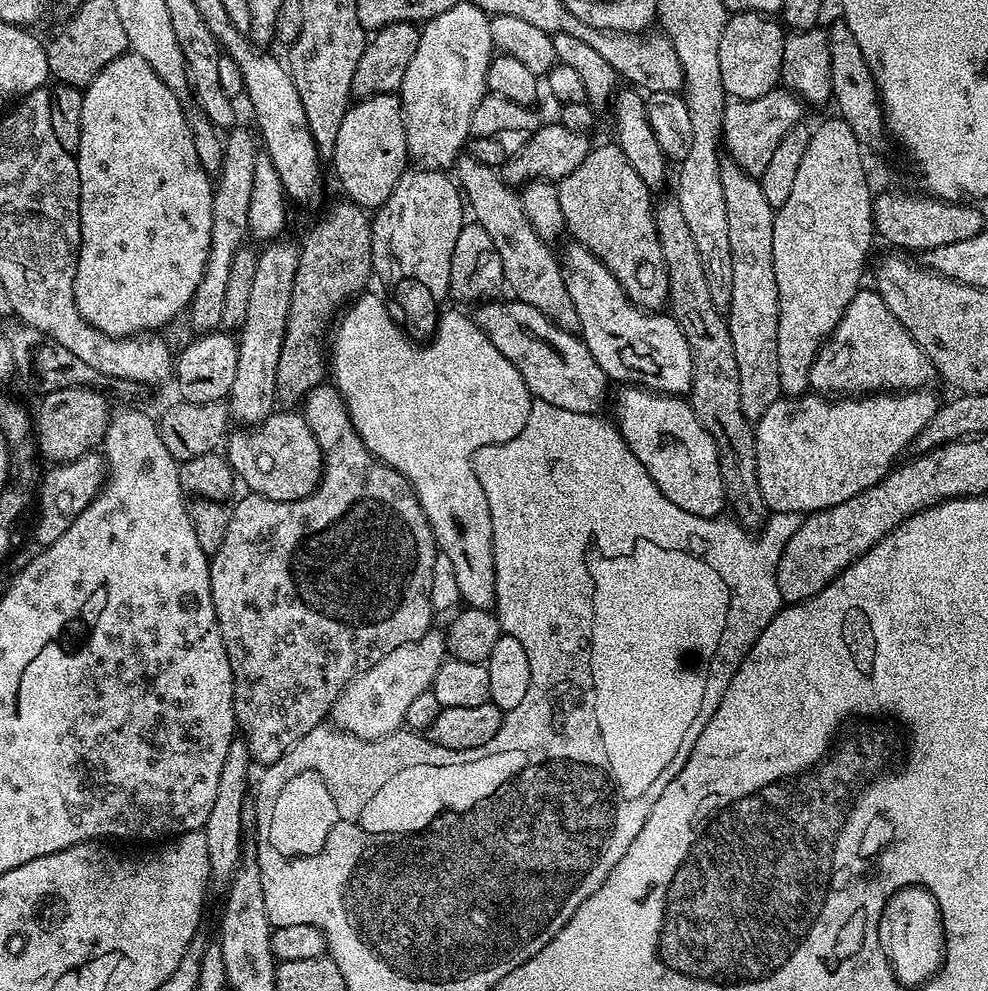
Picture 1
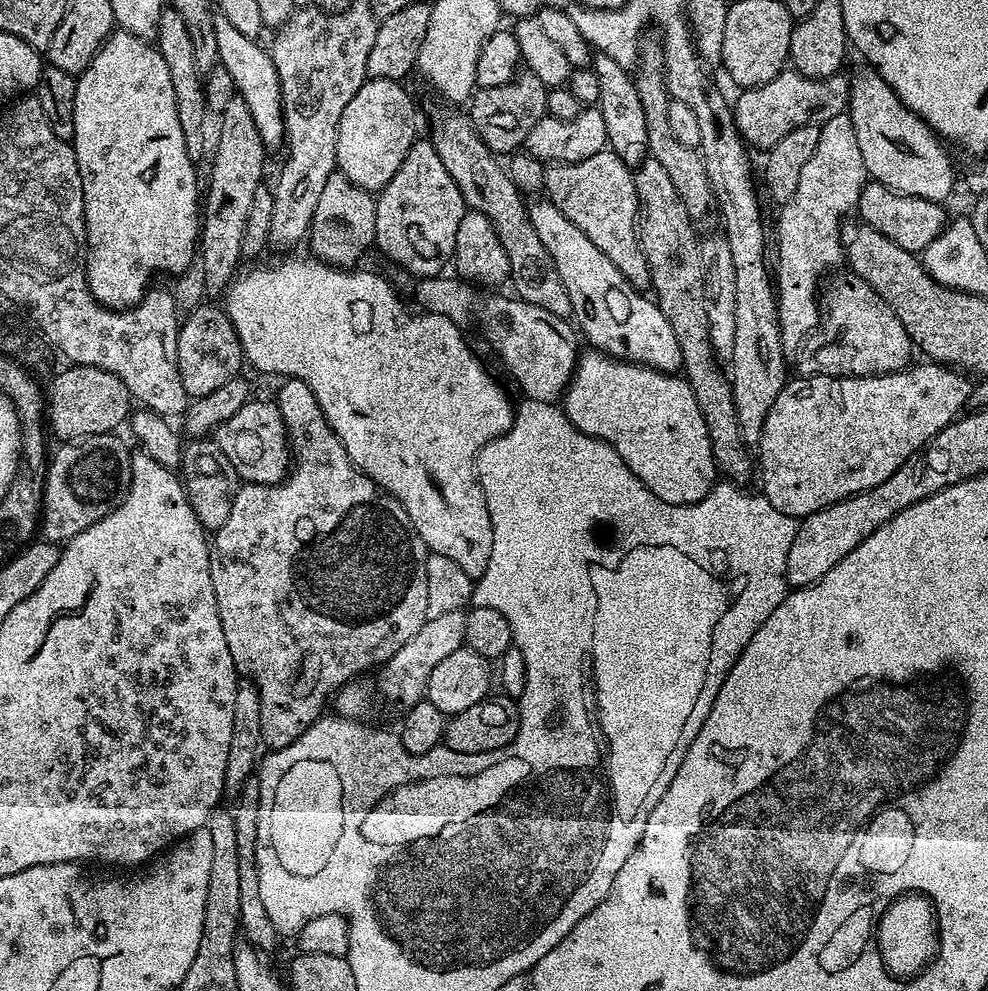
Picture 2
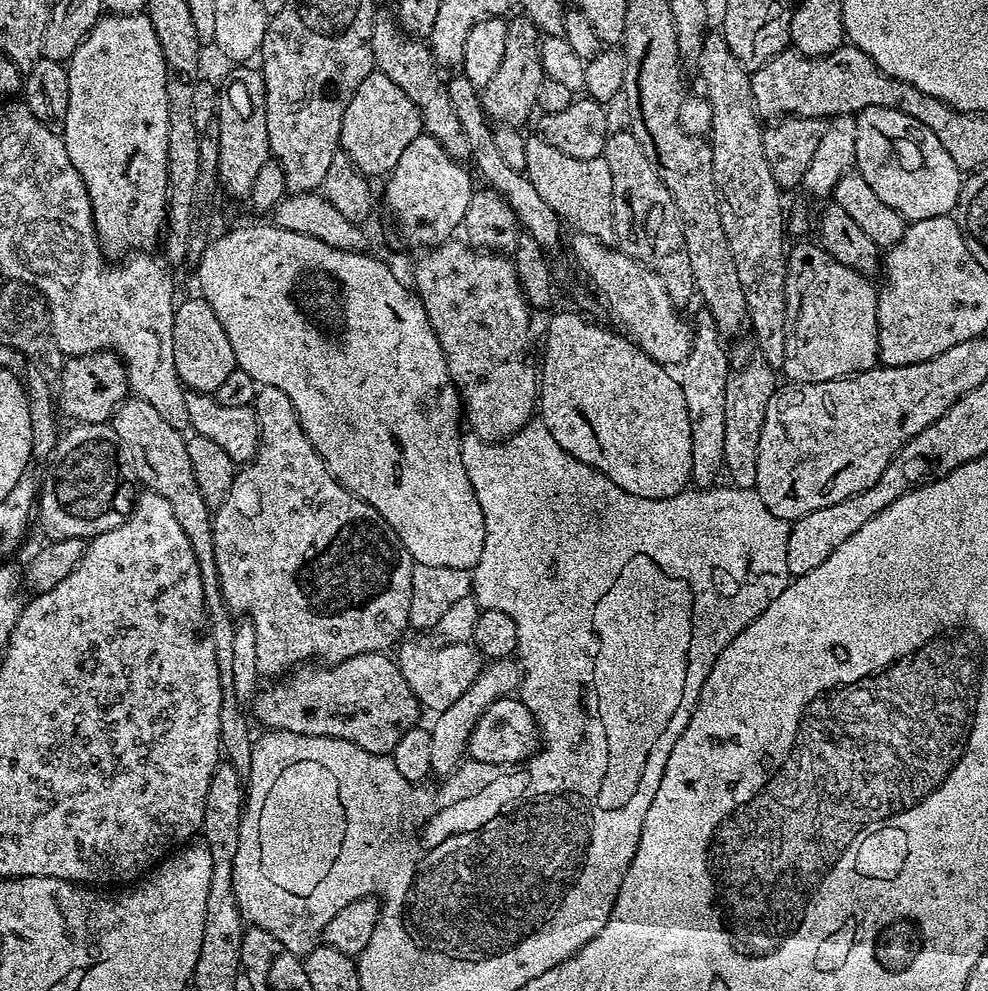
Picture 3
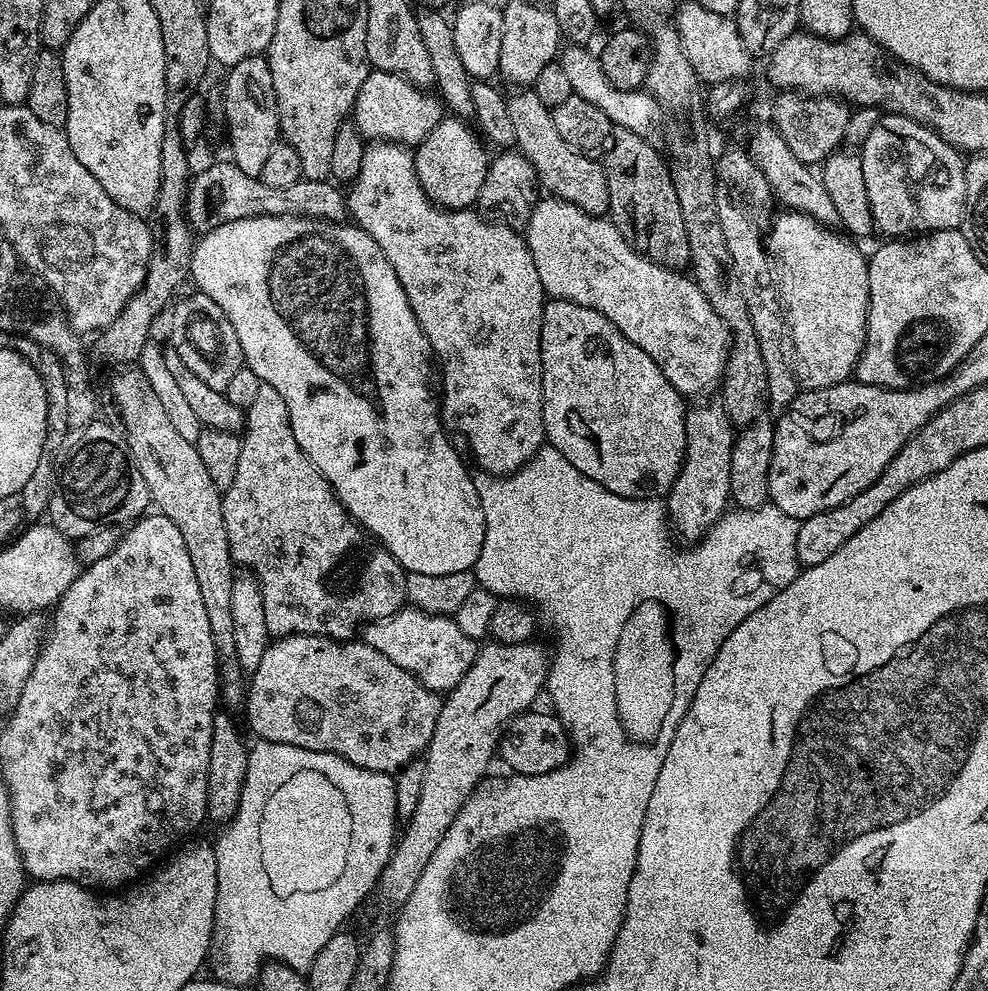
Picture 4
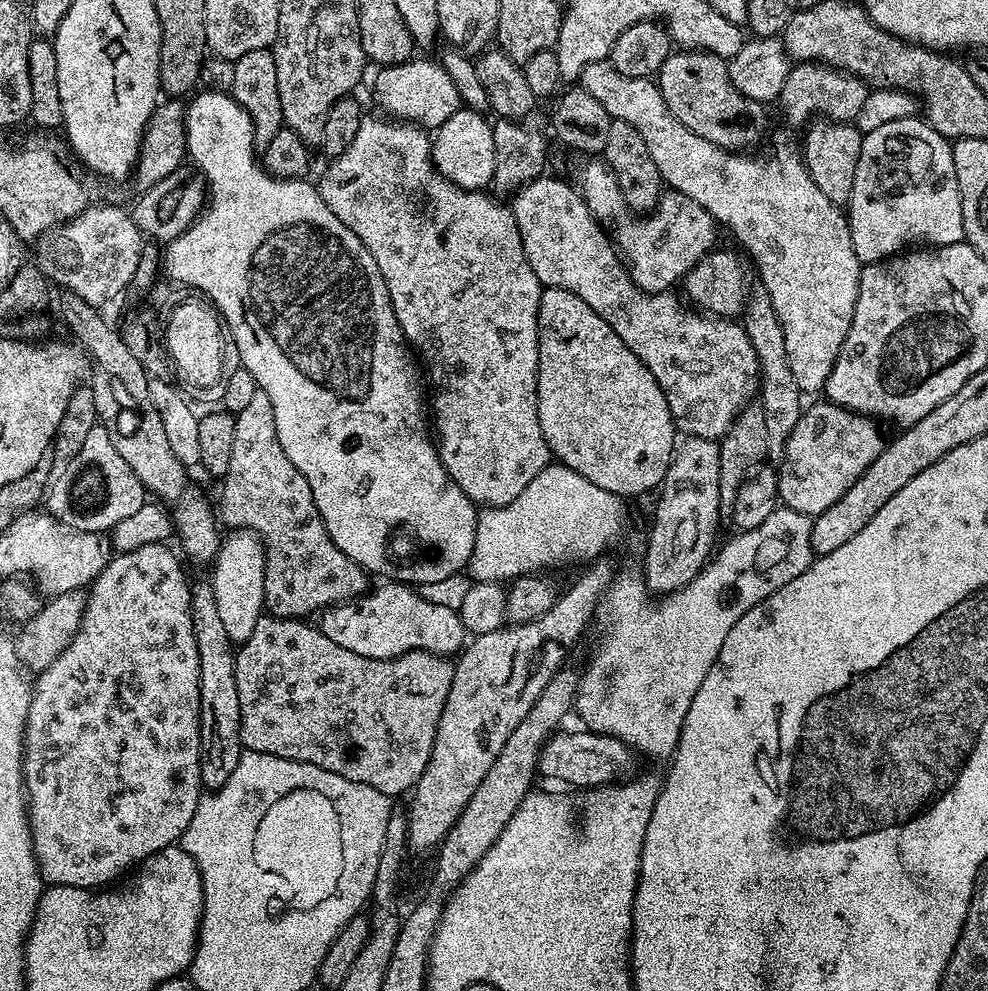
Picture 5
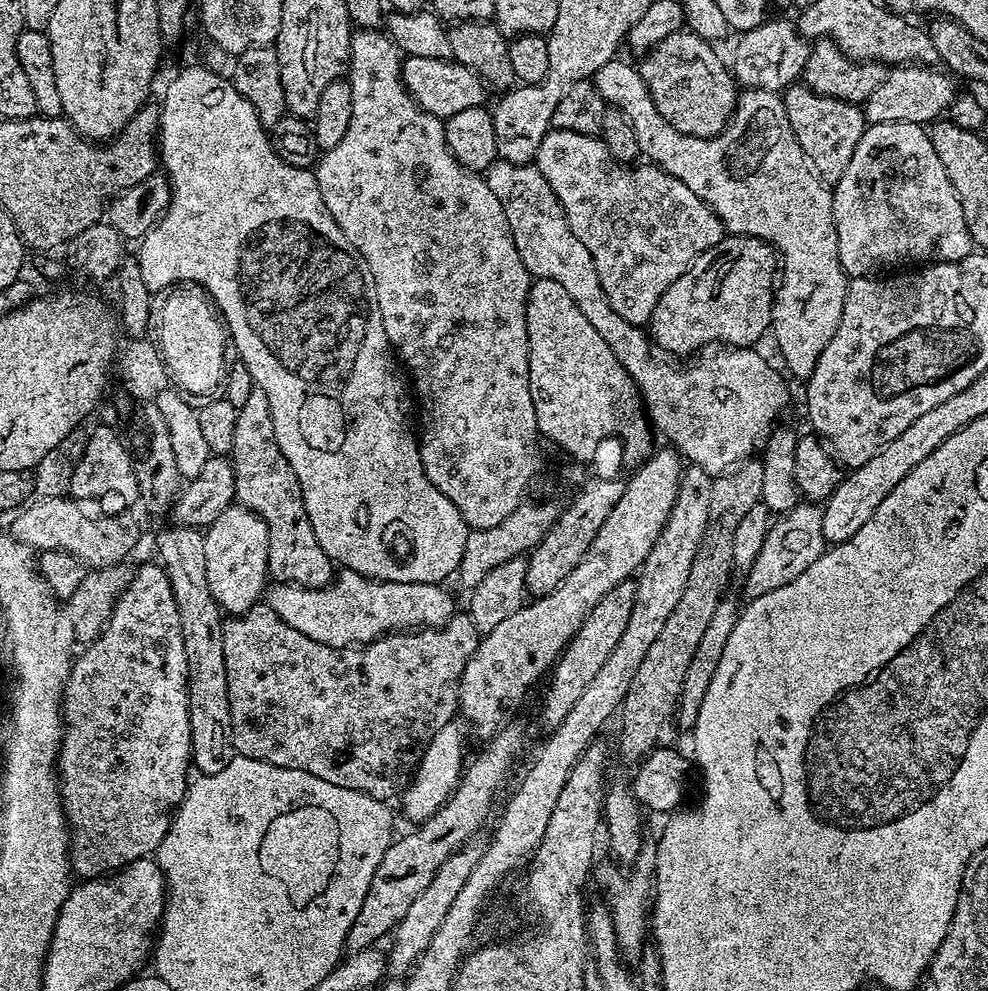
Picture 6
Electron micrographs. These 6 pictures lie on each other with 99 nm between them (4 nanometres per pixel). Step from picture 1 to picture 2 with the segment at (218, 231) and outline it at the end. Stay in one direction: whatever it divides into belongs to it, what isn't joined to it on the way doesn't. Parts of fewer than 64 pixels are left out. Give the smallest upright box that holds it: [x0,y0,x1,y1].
[198,94,266,298]

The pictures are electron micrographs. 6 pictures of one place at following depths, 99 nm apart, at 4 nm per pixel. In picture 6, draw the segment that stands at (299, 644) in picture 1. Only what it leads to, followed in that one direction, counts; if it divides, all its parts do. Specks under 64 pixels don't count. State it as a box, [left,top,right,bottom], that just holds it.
[230,386,334,588]

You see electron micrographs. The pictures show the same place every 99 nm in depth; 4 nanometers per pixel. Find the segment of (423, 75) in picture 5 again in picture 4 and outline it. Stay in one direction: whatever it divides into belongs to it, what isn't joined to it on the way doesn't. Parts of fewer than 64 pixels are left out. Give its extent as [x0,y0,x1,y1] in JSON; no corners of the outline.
[350,70,446,146]

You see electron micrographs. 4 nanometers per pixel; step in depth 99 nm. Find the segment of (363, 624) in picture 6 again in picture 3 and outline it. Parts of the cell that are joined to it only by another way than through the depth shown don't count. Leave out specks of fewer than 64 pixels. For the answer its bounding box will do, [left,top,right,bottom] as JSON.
[394,640,485,714]

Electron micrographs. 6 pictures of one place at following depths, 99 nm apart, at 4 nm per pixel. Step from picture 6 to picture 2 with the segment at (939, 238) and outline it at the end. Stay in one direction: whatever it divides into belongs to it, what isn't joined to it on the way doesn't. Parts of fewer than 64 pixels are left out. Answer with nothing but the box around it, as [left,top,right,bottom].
[846,62,952,201]

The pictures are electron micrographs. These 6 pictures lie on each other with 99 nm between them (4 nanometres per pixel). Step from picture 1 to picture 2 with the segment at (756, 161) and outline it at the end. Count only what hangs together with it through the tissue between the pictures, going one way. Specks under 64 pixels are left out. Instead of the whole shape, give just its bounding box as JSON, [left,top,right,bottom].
[732,70,849,150]

